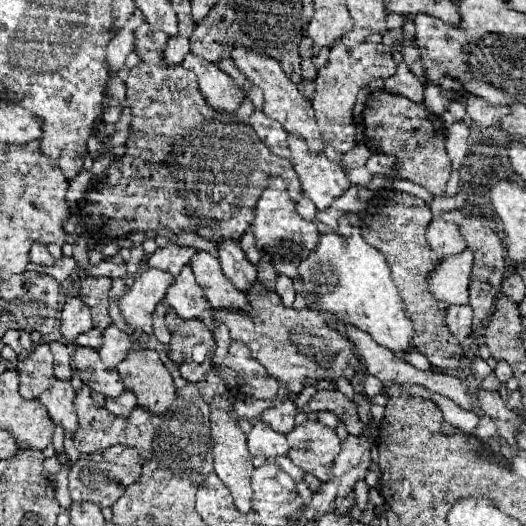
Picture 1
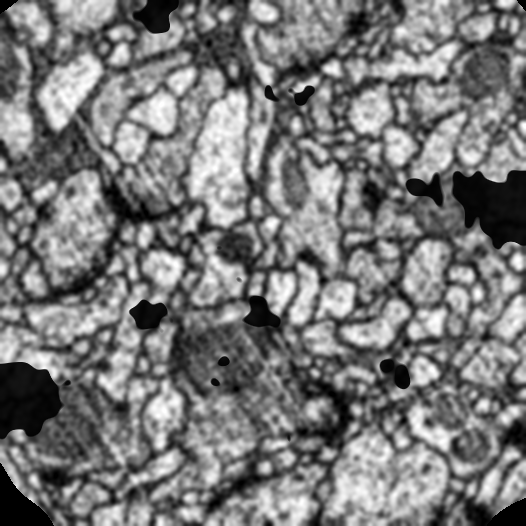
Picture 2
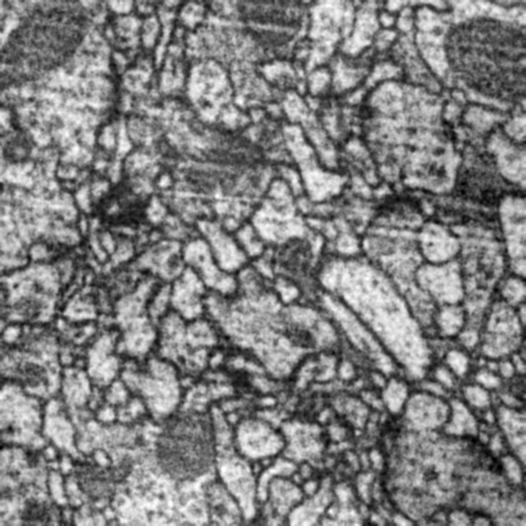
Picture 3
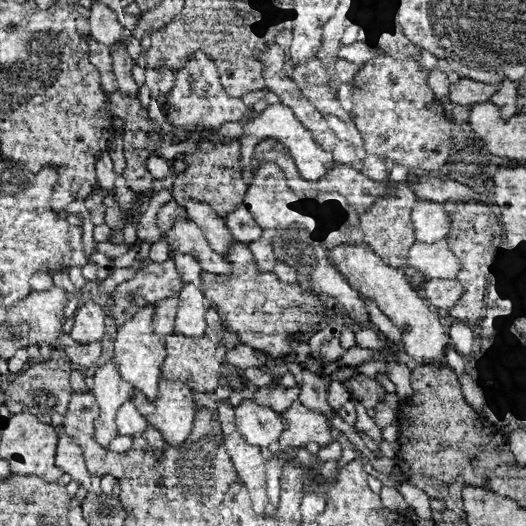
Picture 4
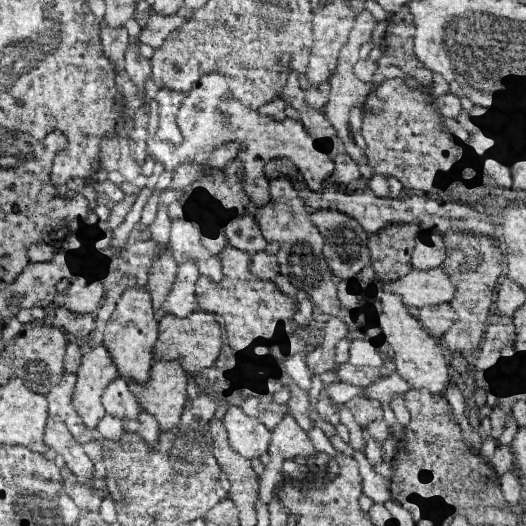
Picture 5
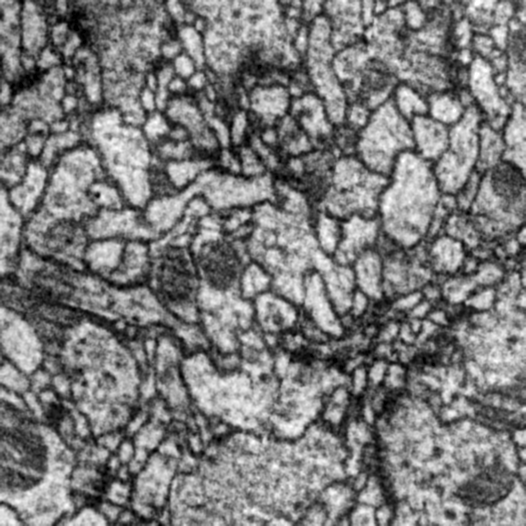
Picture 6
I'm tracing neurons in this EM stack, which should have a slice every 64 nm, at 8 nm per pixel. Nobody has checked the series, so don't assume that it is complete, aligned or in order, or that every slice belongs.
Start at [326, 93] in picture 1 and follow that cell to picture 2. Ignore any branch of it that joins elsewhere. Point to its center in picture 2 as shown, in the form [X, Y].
[61, 324]

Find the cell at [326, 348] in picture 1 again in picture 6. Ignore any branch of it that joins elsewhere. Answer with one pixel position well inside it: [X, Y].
[283, 239]

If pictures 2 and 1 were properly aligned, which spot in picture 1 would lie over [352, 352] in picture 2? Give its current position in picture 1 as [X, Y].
[138, 273]

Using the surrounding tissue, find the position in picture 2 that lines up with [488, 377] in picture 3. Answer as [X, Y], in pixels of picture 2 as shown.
[203, 18]

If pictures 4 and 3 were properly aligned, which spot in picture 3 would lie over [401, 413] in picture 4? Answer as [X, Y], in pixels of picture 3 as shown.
[393, 436]

